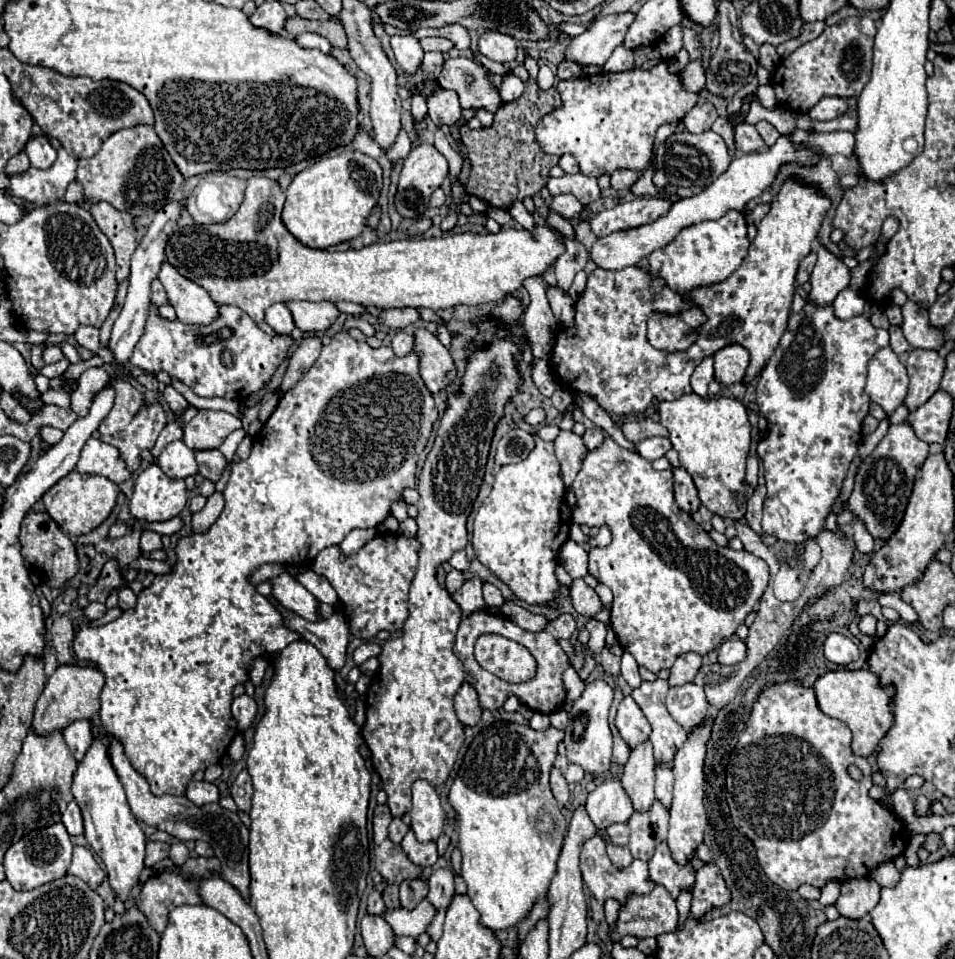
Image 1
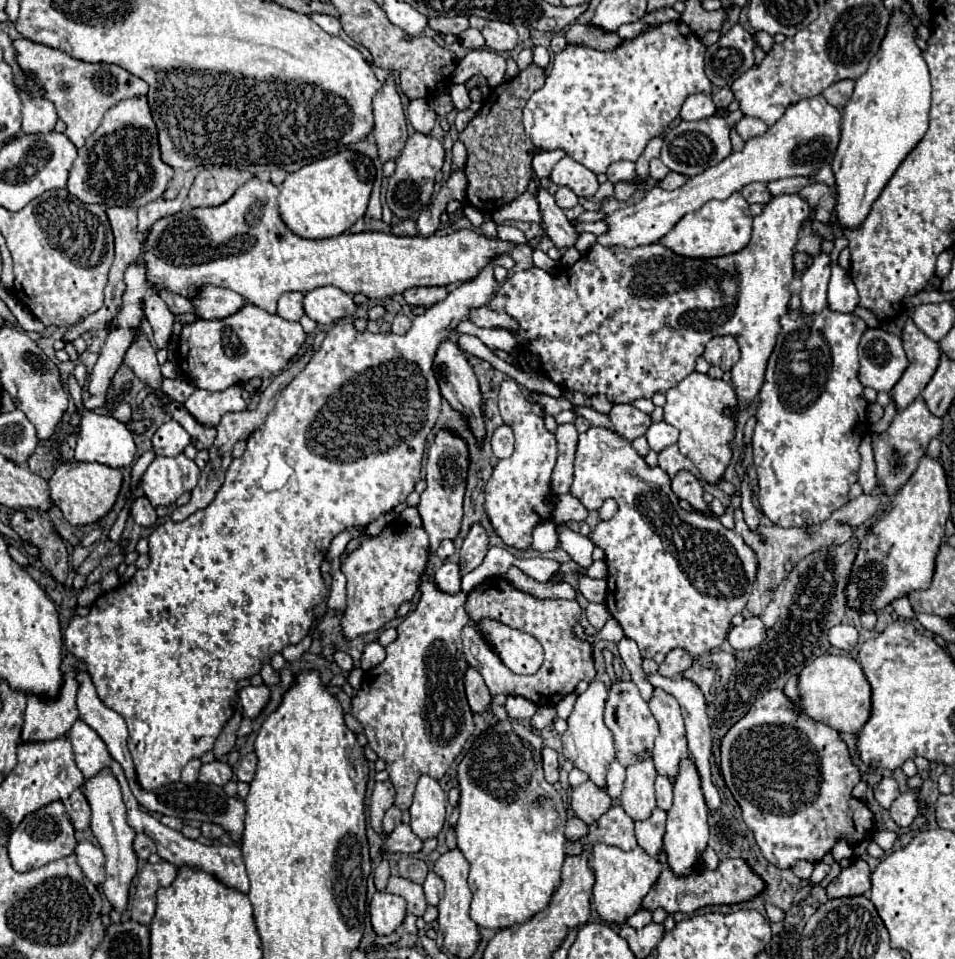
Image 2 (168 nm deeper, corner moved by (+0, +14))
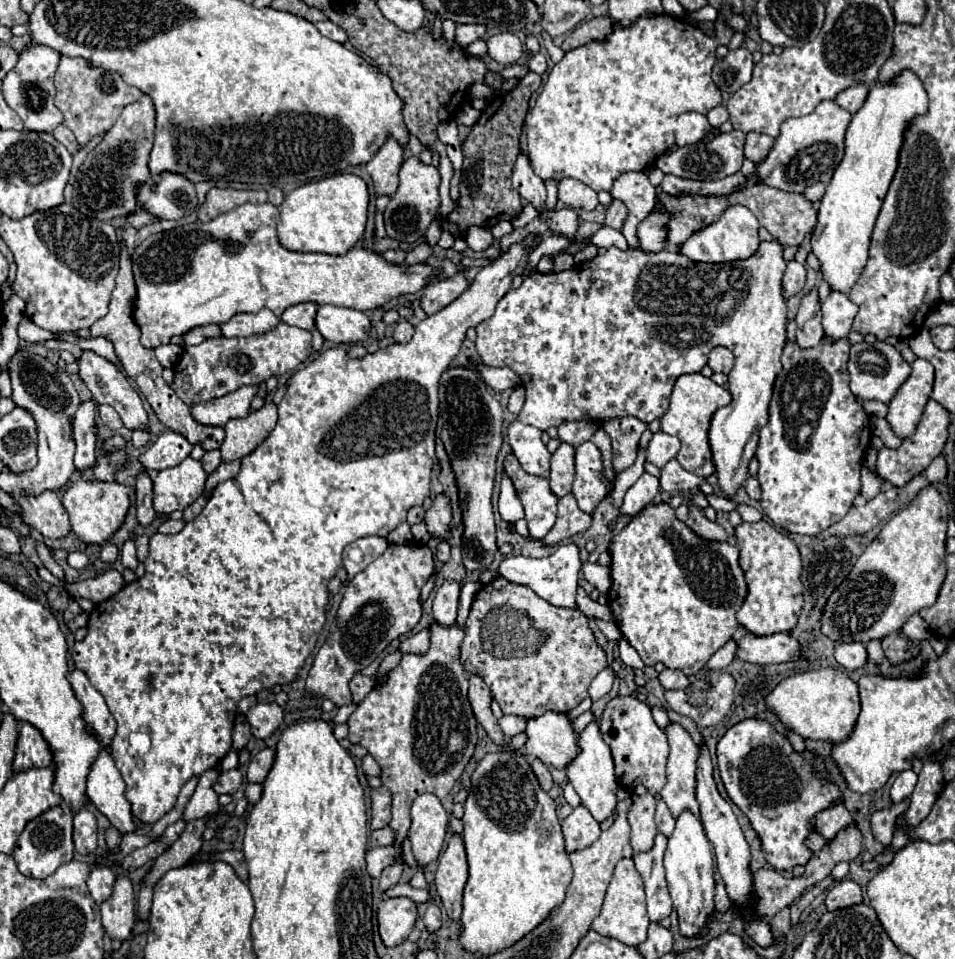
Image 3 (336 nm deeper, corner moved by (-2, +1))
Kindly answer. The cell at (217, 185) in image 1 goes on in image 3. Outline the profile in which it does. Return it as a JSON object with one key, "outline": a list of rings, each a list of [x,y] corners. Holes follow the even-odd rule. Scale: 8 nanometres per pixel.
{"outline":[[[210,188],[206,194],[204,204],[198,208],[198,220],[208,222],[244,202],[260,204],[266,202],[268,194],[266,190],[232,190],[232,188]]]}

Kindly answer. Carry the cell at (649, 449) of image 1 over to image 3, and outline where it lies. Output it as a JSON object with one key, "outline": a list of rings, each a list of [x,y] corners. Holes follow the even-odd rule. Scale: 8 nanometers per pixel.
{"outline":[[[656,432],[646,448],[646,460],[658,468],[664,468],[680,450],[680,440],[666,432]]]}

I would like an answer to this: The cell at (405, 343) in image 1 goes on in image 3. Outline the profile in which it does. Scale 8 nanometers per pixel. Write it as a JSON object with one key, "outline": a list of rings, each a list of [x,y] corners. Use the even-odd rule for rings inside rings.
{"outline":[[[400,320],[400,322],[396,324],[396,328],[394,328],[394,336],[392,336],[392,338],[394,338],[396,342],[404,344],[404,342],[410,342],[412,334],[414,334],[412,324],[410,324],[410,322],[406,322],[406,320]]]}

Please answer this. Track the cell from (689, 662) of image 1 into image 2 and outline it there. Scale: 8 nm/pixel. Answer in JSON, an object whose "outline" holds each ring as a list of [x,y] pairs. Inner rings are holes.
{"outline":[[[674,649],[666,655],[666,659],[662,661],[658,673],[662,677],[676,677],[676,675],[684,673],[690,665],[692,665],[692,657],[684,649]]]}

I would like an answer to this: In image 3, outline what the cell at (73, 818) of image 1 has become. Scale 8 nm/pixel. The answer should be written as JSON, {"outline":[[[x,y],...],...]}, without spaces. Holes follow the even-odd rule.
{"outline":[[[80,808],[74,814],[74,846],[80,854],[90,854],[96,850],[98,824],[96,816],[88,808]]]}

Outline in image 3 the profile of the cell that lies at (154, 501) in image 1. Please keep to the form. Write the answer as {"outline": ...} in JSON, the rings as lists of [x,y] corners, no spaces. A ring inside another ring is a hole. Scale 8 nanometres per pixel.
{"outline":[[[192,458],[174,468],[160,470],[154,480],[154,510],[166,516],[174,510],[186,510],[204,492],[204,484],[206,472]]]}

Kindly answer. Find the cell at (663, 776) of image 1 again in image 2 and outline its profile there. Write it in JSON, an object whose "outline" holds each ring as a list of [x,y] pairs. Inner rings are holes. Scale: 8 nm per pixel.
{"outline":[[[656,777],[656,803],[660,809],[668,811],[672,807],[672,783],[668,777]]]}

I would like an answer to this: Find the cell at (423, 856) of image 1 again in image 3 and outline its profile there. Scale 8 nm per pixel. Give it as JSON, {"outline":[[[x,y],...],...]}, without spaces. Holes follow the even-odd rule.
{"outline":[[[384,846],[384,848],[372,848],[366,852],[366,862],[368,862],[368,874],[372,878],[380,878],[380,872],[386,866],[392,866],[402,860],[402,850],[400,846]]]}

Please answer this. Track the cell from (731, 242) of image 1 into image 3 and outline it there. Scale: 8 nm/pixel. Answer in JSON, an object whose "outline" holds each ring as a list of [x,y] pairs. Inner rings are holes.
{"outline":[[[732,204],[724,210],[724,214],[720,216],[718,222],[696,230],[680,246],[680,254],[684,254],[686,258],[690,258],[694,262],[712,262],[712,264],[744,260],[744,258],[750,258],[758,250],[758,244],[760,244],[758,228],[760,228],[760,222],[756,220],[756,216],[746,206]]]}

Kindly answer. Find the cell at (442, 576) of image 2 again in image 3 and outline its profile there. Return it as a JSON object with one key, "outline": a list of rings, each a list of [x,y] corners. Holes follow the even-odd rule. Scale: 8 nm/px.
{"outline":[[[446,580],[434,596],[434,620],[442,626],[450,626],[456,620],[456,608],[458,608],[458,596],[460,596],[460,582]]]}

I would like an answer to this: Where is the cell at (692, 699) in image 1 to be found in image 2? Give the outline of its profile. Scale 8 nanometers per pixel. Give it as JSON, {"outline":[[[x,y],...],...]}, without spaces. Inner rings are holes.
{"outline":[[[654,673],[654,675],[646,675],[646,679],[654,685],[654,687],[660,687],[664,689],[666,693],[674,695],[676,701],[680,703],[682,707],[682,717],[684,717],[684,723],[686,723],[686,735],[688,735],[688,747],[690,747],[690,757],[694,759],[694,765],[698,769],[698,775],[700,775],[700,781],[702,781],[702,793],[704,793],[704,801],[706,801],[706,807],[710,811],[718,811],[722,807],[722,797],[720,797],[720,791],[714,787],[712,779],[710,779],[710,747],[712,747],[712,735],[710,735],[710,723],[708,723],[708,715],[706,715],[706,701],[704,701],[704,695],[702,691],[698,689],[698,685],[694,685],[692,681],[684,679],[684,677],[676,677],[676,679],[666,679],[662,677],[660,673]]]}

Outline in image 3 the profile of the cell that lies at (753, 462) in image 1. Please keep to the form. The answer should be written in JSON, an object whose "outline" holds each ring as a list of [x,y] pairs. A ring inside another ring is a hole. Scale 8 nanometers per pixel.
{"outline":[[[766,520],[742,522],[734,528],[734,532],[740,548],[740,566],[748,582],[748,596],[736,614],[738,622],[746,626],[748,632],[760,636],[792,630],[800,614],[800,606],[804,604],[800,584],[802,562],[796,544],[788,538],[788,534],[778,532]]]}

